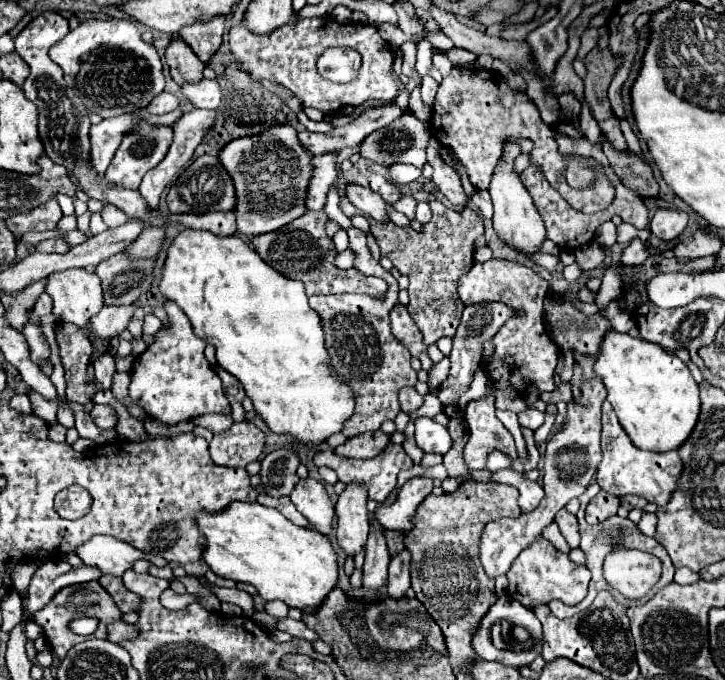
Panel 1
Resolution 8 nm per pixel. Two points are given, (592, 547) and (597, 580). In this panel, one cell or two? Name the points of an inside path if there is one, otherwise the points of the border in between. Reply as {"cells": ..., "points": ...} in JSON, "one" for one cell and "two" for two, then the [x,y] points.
{"cells":"one","points":[[595,564]]}

